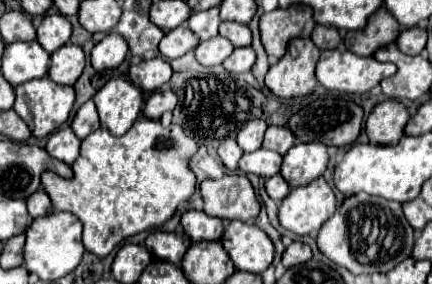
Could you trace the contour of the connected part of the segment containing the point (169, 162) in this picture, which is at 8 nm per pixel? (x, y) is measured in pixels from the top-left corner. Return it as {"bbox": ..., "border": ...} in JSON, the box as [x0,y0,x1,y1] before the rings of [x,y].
{"bbox":[41,117,199,257],"border":[[[139,117],[133,123],[133,127],[121,137],[111,135],[107,129],[99,129],[93,131],[87,139],[83,139],[81,155],[71,165],[75,173],[73,179],[63,179],[53,171],[45,171],[41,175],[41,183],[47,195],[51,197],[55,211],[69,211],[79,217],[79,221],[83,223],[85,249],[95,253],[97,257],[107,257],[127,237],[137,235],[141,231],[157,229],[163,223],[167,223],[175,215],[177,207],[195,193],[197,177],[189,169],[189,159],[197,151],[199,151],[197,141],[185,135],[181,125],[163,127],[161,121]]]}

